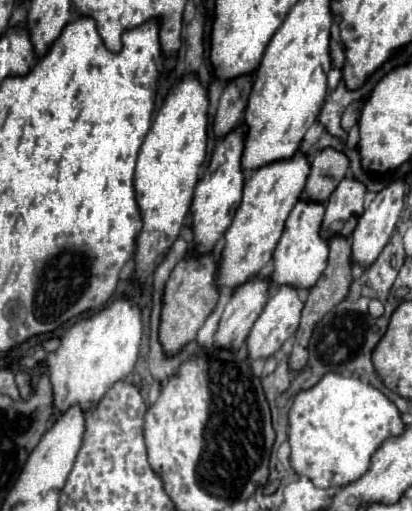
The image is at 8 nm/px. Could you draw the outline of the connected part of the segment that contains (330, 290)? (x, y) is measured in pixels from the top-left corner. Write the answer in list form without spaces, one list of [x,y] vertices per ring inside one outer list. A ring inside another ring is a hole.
[[[334,236],[328,242],[330,246],[330,256],[328,256],[328,266],[324,270],[324,274],[320,276],[320,280],[310,288],[310,294],[304,302],[302,308],[302,320],[296,332],[296,340],[292,346],[292,352],[288,356],[288,366],[290,370],[302,370],[306,366],[308,360],[308,340],[312,336],[312,328],[318,324],[318,320],[322,320],[322,316],[326,316],[326,312],[330,312],[330,308],[334,308],[336,304],[340,304],[346,294],[348,294],[348,286],[350,286],[350,272],[352,272],[352,264],[350,264],[350,244],[346,238],[342,236]]]

